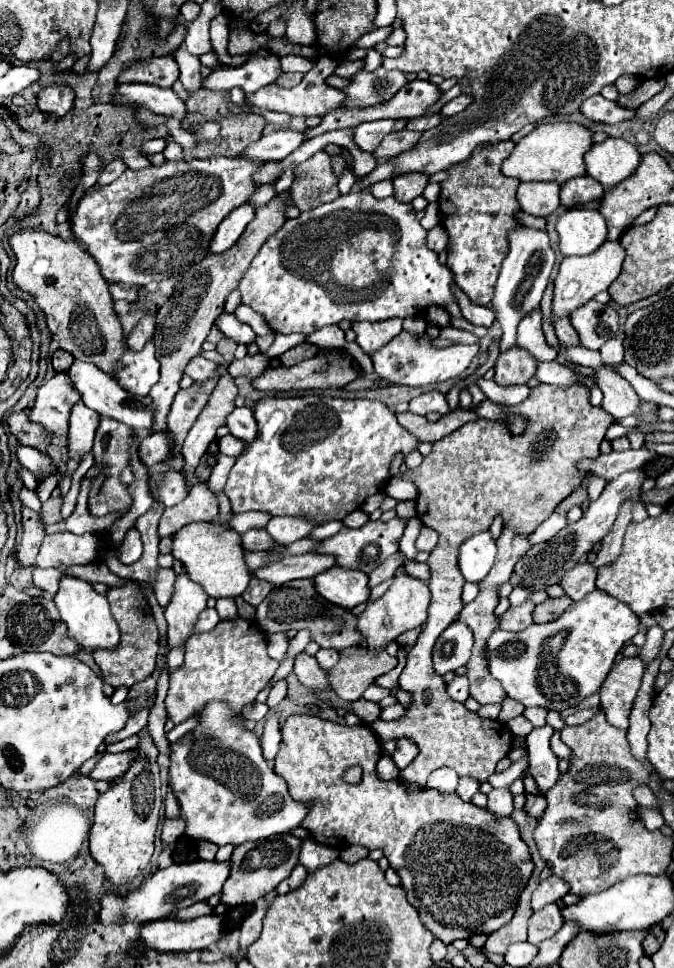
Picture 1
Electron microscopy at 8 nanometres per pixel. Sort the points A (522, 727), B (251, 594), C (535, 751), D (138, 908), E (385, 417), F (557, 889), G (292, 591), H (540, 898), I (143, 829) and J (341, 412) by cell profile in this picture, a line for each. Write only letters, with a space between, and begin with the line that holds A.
A
B
C
D
E J
F H
G
I

